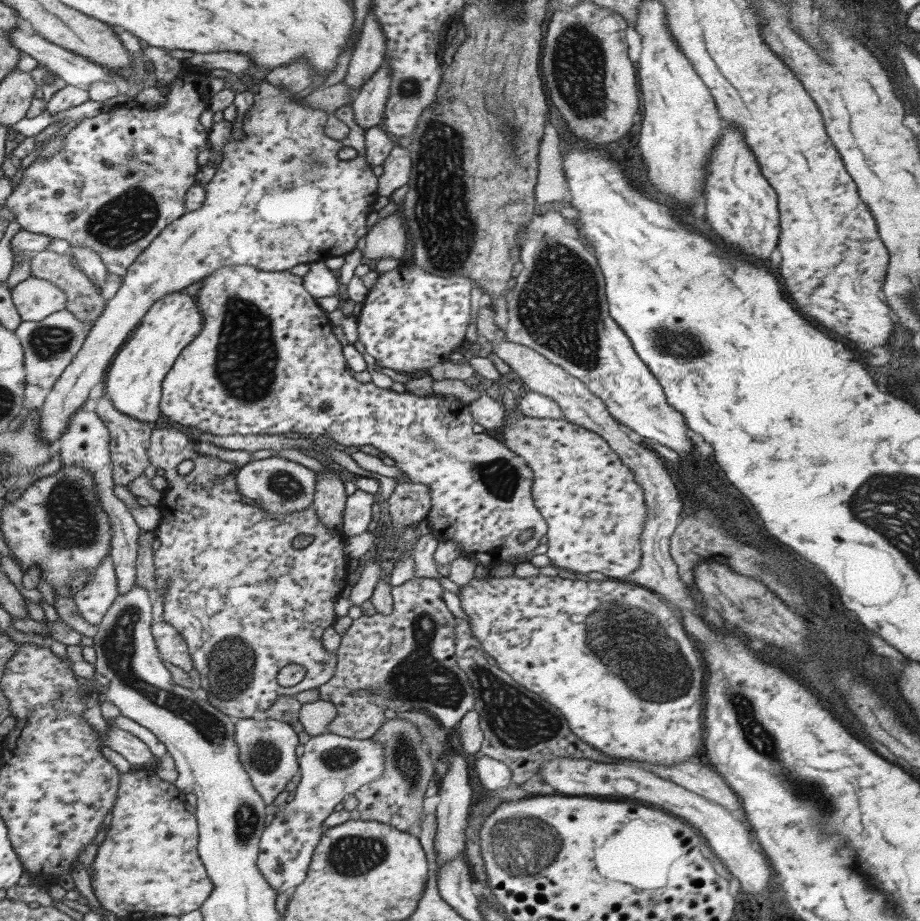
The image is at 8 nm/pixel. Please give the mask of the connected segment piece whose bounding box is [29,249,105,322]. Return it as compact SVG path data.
M44 249L36 251L29 262L29 268L31 276L47 280L65 292L66 305L64 309L73 314L79 322L94 321L102 313L105 298L101 295L101 291L89 281L83 271L72 266L67 253L55 253Z

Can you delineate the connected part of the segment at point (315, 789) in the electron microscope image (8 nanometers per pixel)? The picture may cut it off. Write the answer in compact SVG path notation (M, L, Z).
M323 733L309 737L298 759L298 772L301 774L299 783L293 791L293 799L285 802L283 809L275 815L271 823L264 827L258 841L256 870L263 874L265 882L271 886L276 895L295 888L303 882L308 865L313 857L321 835L323 835L323 820L335 810L333 806L343 801L343 798L353 794L361 785L372 781L383 773L383 746L379 746L371 738L355 739L339 736L337 733Z

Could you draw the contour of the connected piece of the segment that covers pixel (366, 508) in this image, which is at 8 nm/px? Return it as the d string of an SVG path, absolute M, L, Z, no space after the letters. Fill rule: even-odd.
M358 489L350 496L346 496L341 532L345 538L361 534L366 530L369 524L371 504L375 501L375 495Z

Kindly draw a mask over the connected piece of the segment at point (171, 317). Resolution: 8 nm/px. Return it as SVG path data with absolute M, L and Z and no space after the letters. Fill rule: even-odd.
M175 291L163 295L147 310L132 330L127 342L115 354L108 367L105 396L115 409L129 418L153 423L159 412L160 385L181 350L191 342L203 326L203 315L191 294Z

